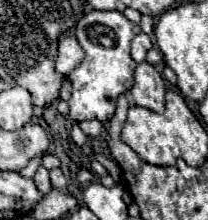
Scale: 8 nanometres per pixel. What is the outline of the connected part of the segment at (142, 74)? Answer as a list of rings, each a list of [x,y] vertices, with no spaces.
[[[141,62],[135,68],[135,84],[131,88],[135,106],[149,108],[157,114],[165,110],[165,82],[161,72],[149,62]]]

